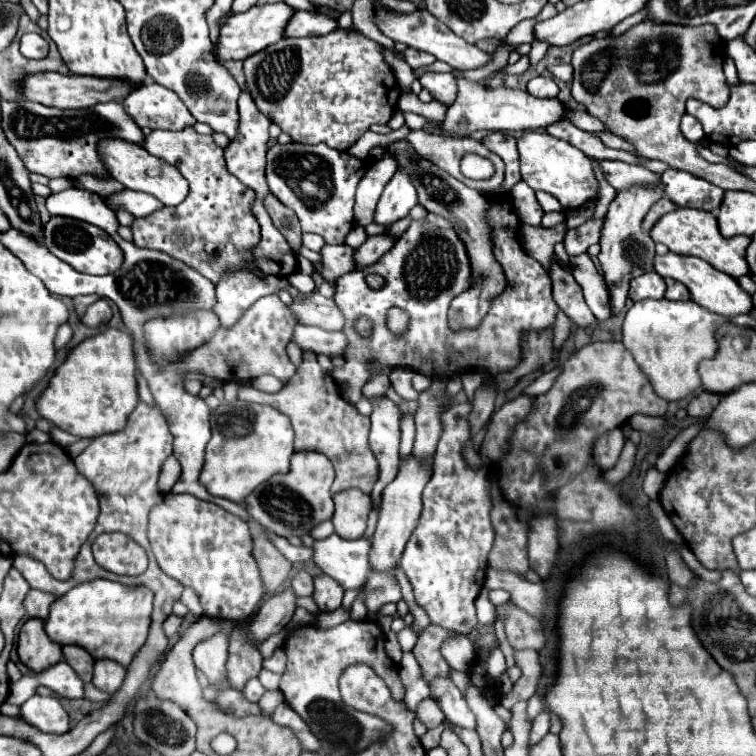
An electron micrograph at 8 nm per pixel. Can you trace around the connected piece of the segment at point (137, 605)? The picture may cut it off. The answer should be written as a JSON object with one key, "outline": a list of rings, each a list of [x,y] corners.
{"outline":[[[94,579],[76,585],[66,595],[58,597],[50,609],[44,629],[48,637],[60,645],[80,645],[94,659],[114,659],[128,667],[134,655],[144,647],[150,629],[152,591],[146,587],[126,587],[108,579]]]}

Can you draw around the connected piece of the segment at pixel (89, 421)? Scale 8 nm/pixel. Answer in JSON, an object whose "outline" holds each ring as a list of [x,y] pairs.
{"outline":[[[108,327],[106,331],[84,339],[74,347],[66,361],[56,369],[50,385],[36,401],[44,419],[52,421],[62,431],[78,437],[100,437],[124,429],[130,413],[138,405],[136,391],[136,359],[132,335]]]}

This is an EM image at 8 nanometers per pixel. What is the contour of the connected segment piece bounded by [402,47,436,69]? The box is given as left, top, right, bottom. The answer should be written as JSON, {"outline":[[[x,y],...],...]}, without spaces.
{"outline":[[[406,49],[404,53],[404,61],[410,65],[410,67],[424,67],[424,65],[430,65],[430,63],[434,63],[436,59],[432,57],[432,55],[428,55],[428,53],[424,53],[424,51],[418,51],[418,49]]]}

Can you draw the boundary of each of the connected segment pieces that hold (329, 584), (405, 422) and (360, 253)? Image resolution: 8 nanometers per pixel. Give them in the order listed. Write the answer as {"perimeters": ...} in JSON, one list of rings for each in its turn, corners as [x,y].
{"perimeters":[[[[328,575],[314,577],[314,601],[320,611],[334,611],[342,605],[344,589],[336,585],[336,581]]],[[[404,415],[402,419],[402,439],[400,439],[400,459],[408,457],[412,453],[412,445],[414,445],[414,417],[412,415]]],[[[374,235],[374,237],[368,237],[362,247],[356,249],[354,253],[354,269],[364,269],[372,263],[376,263],[392,245],[394,245],[396,239],[388,237],[388,235]]]]}

